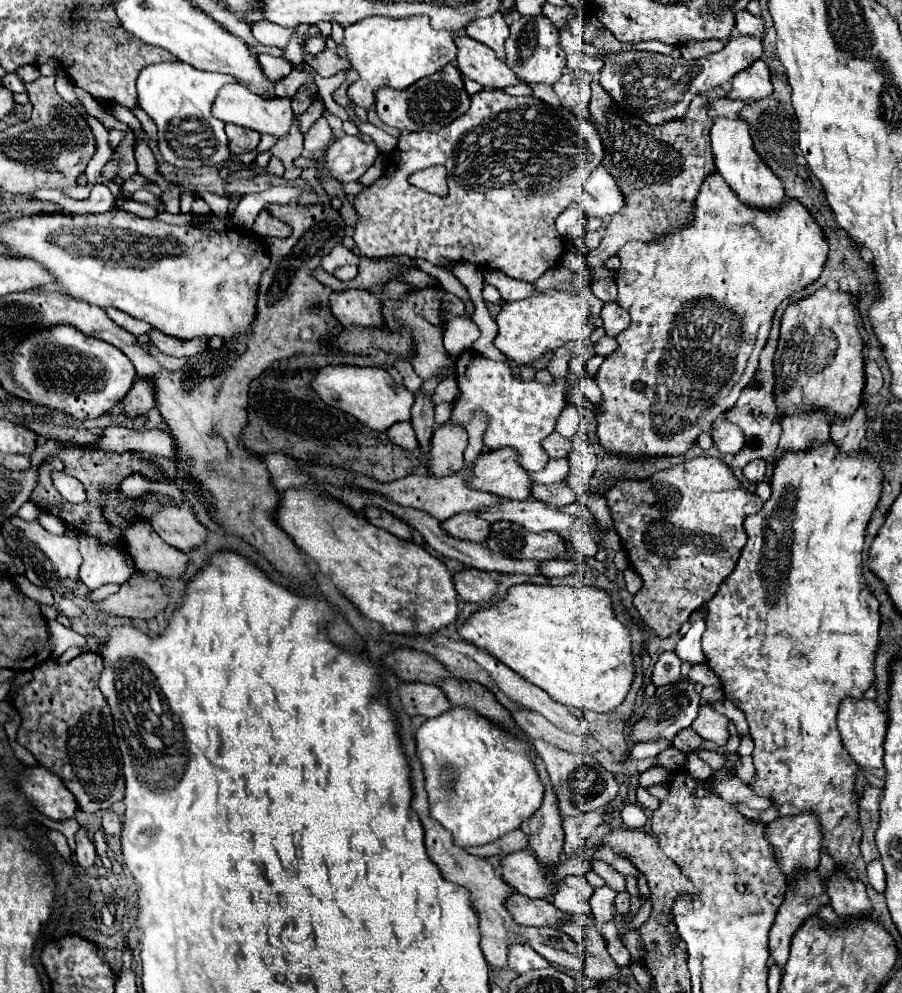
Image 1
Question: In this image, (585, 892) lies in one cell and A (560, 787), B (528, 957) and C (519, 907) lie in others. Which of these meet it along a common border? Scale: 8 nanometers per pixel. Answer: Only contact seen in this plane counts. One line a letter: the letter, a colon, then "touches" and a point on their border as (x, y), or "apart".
A: apart
B: apart
C: touches (562, 910)

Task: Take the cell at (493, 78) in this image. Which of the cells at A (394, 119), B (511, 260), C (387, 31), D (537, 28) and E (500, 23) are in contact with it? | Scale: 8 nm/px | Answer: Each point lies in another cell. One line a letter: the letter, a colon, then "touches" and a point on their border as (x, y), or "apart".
A: touches (458, 70)
B: touches (493, 88)
C: touches (456, 47)
D: touches (510, 69)
E: touches (485, 44)

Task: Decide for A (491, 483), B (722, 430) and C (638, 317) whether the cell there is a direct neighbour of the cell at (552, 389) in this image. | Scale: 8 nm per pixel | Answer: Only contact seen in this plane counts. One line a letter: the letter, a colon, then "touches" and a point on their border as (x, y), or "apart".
A: touches (521, 463)
B: apart
C: apart

